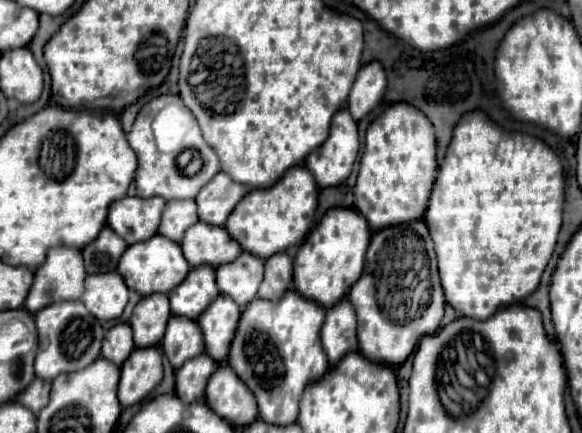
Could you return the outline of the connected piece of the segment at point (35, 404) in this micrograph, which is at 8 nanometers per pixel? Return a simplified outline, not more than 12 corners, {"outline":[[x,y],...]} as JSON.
{"outline":[[38,377],[16,397],[34,415],[50,399],[50,381]]}

